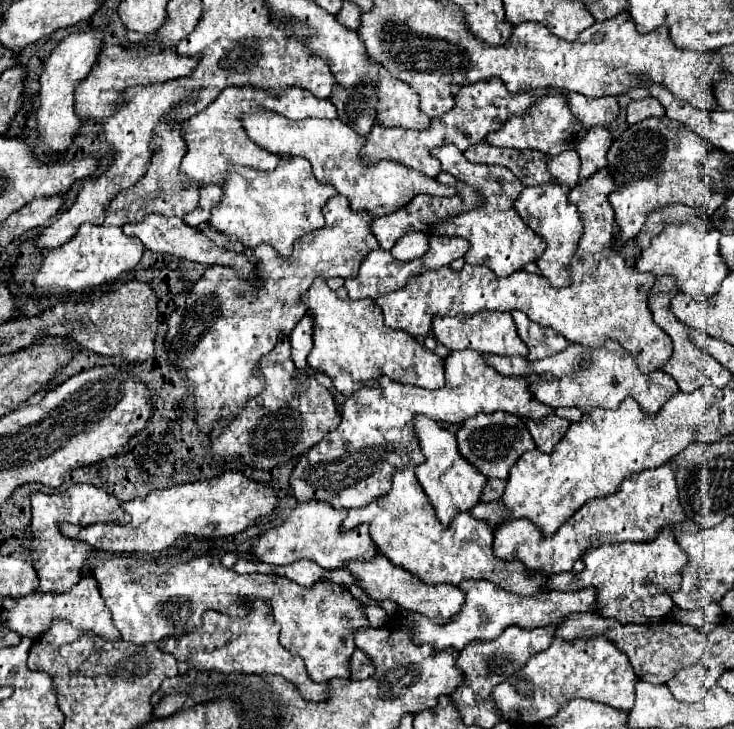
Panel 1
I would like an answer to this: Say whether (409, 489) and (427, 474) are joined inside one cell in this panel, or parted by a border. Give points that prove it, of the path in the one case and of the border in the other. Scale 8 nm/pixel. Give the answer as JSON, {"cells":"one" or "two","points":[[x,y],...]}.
{"cells":"two","points":[[415,468],[416,479],[435,509],[437,518],[445,528],[449,527],[450,523],[460,513],[470,512]]}

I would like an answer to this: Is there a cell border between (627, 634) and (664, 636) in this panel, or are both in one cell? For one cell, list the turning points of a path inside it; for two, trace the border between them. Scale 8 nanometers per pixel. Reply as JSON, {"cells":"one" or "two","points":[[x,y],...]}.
{"cells":"one","points":[[629,629]]}

